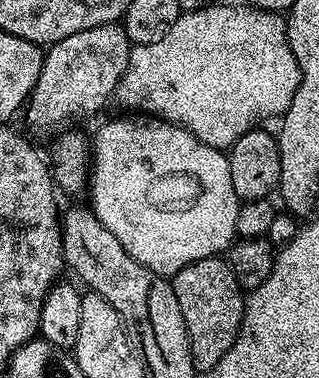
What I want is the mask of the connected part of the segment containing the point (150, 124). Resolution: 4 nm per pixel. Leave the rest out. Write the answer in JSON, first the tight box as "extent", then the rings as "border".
{"extent":[90,117,240,275],"border":[[[159,117],[112,119],[96,131],[90,143],[90,210],[118,237],[118,245],[146,269],[156,275],[177,275],[186,265],[220,257],[237,238],[236,222],[240,203],[230,181],[227,154],[219,146],[211,147],[185,128]]]}

